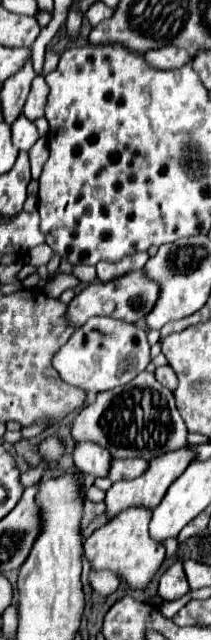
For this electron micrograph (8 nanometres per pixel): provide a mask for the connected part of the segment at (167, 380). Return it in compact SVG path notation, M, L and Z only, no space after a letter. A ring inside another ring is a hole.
M162 366L162 368L156 368L156 380L164 386L164 388L168 388L168 390L176 390L176 386L178 386L178 380L176 380L176 374L174 374L174 370L170 370L168 366Z

